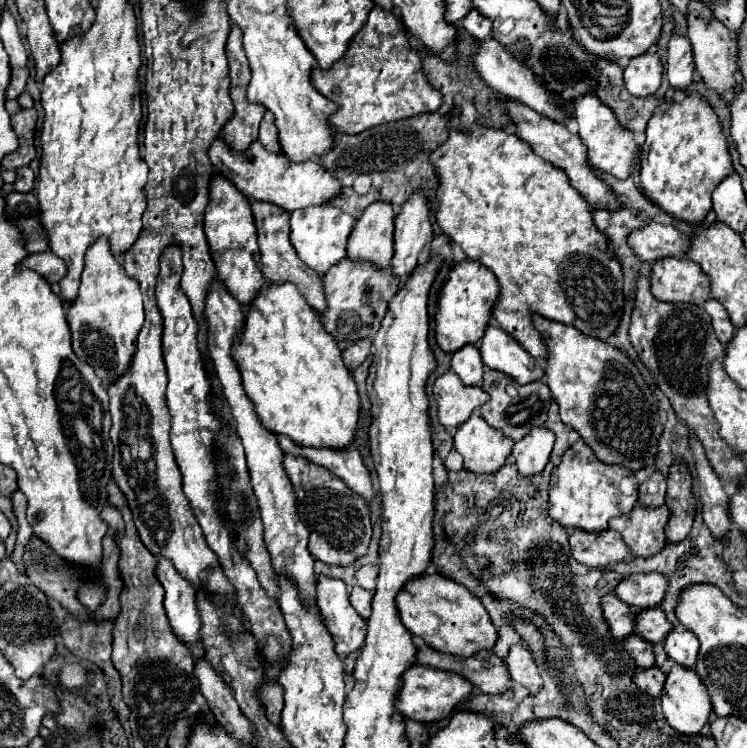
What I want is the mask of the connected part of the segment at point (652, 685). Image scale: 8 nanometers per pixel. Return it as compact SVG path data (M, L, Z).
M658 667L644 669L644 671L638 671L636 673L636 685L642 691L646 691L648 695L652 695L652 697L658 697L662 693L664 681L666 681L666 675Z

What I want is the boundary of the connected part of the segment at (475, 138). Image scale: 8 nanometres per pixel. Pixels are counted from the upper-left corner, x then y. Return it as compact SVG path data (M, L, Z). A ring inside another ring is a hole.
M476 127L470 135L452 131L448 141L430 155L430 163L440 177L440 209L436 221L472 261L480 261L498 277L502 293L494 307L494 319L510 337L514 337L532 357L546 359L548 349L542 335L532 325L534 313L550 321L572 325L584 335L600 341L608 341L608 337L614 335L624 309L622 265L614 257L614 251L610 251L608 237L596 229L592 207L568 183L564 171L534 155L532 147L516 135L488 131L486 127Z

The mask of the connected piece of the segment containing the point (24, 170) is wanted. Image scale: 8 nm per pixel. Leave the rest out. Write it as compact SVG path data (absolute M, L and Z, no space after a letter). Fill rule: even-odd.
M20 167L18 169L18 179L14 183L14 189L20 193L28 193L34 189L34 173L30 167Z

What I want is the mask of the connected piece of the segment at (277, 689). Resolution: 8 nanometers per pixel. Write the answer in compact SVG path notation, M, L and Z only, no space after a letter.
M268 683L260 689L260 695L262 695L262 701L266 705L266 717L274 723L274 725L280 725L280 713L282 713L282 687L278 683Z

